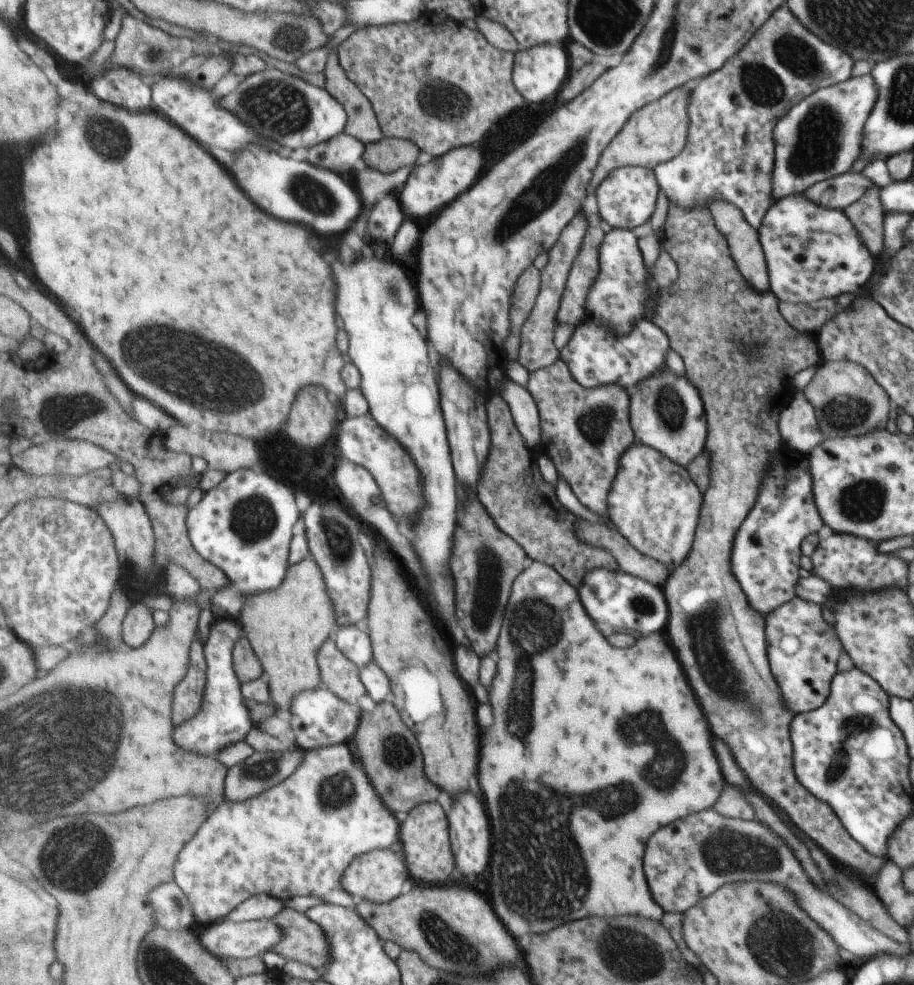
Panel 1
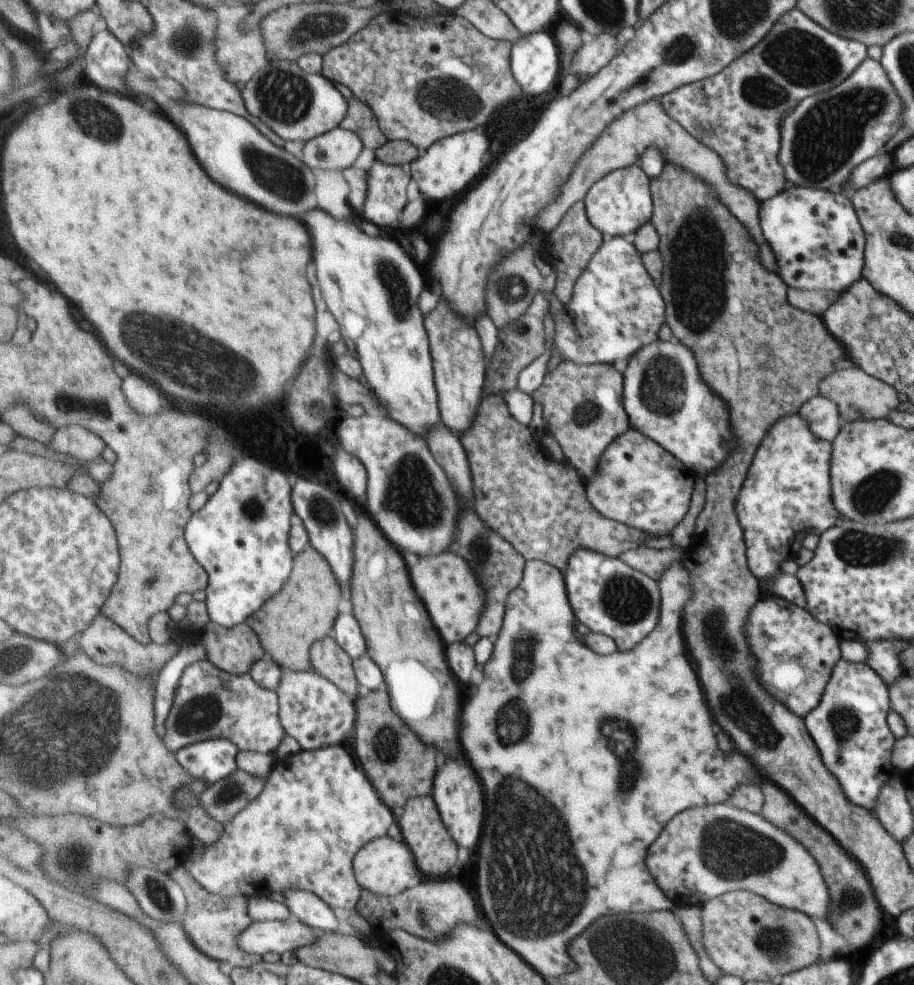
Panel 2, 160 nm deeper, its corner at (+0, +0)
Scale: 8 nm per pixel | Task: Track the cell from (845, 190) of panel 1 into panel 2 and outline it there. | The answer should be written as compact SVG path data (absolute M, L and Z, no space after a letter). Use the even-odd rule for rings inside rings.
M891 152L879 153L864 160L851 171L849 180L839 188L839 192L841 192L841 194L844 194L845 191L851 192L852 190L869 184L879 177L883 177L883 174L887 172L887 168L891 166L891 163L893 164Z

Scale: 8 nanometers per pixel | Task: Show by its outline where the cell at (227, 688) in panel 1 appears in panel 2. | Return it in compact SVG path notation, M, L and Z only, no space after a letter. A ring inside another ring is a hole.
M211 739L189 745L177 754L188 773L210 787L239 770L239 753L238 746L229 739Z

